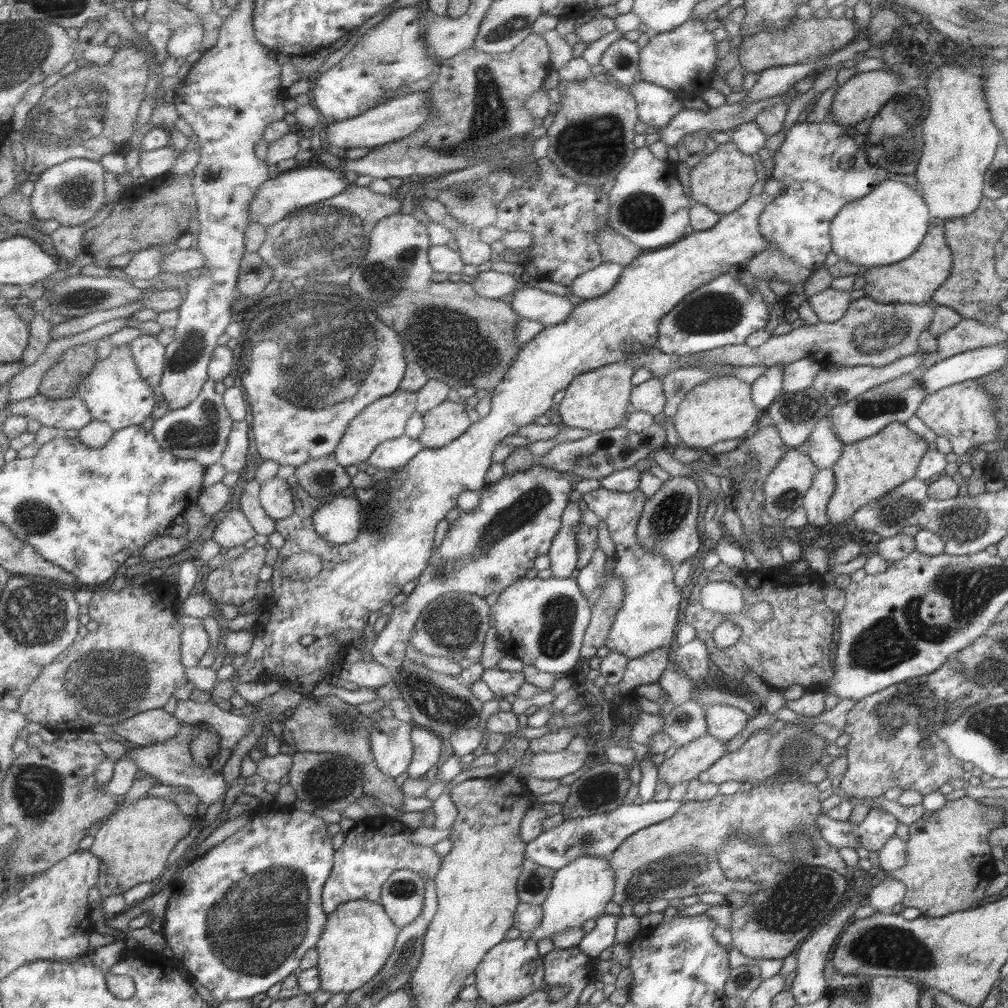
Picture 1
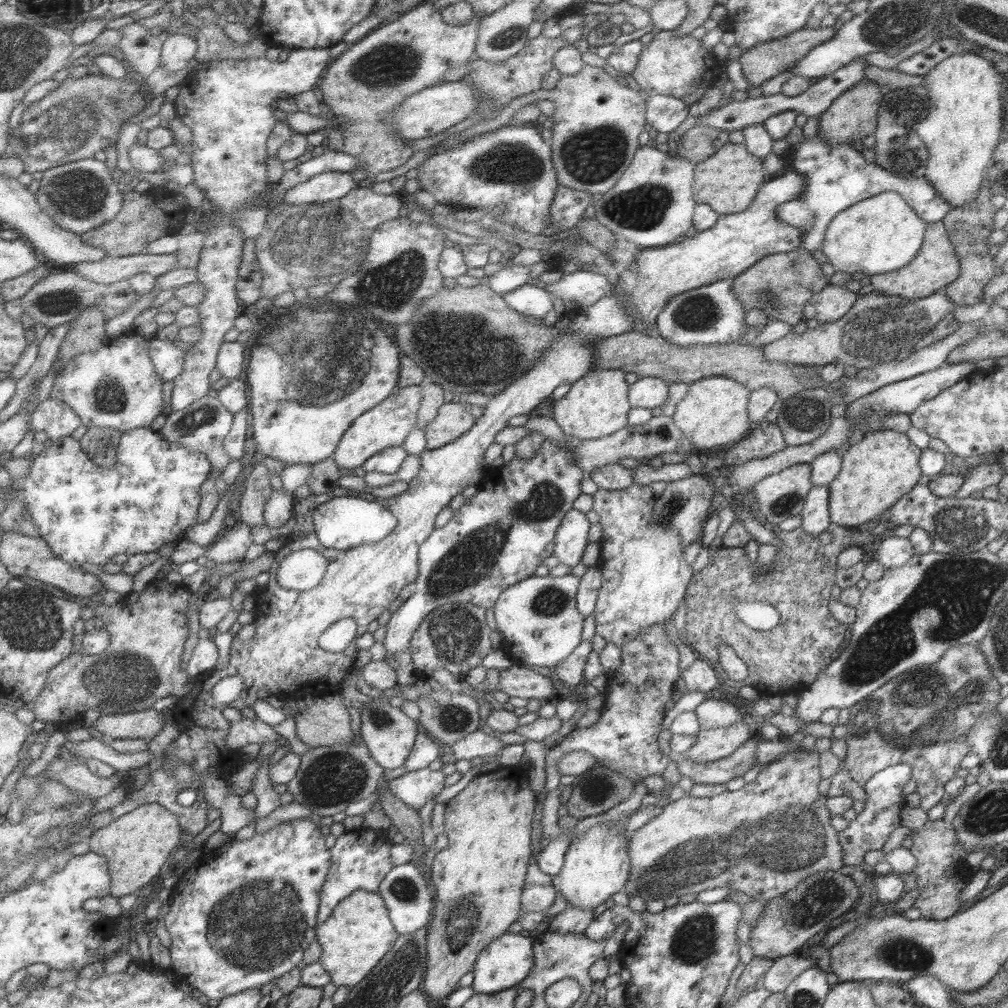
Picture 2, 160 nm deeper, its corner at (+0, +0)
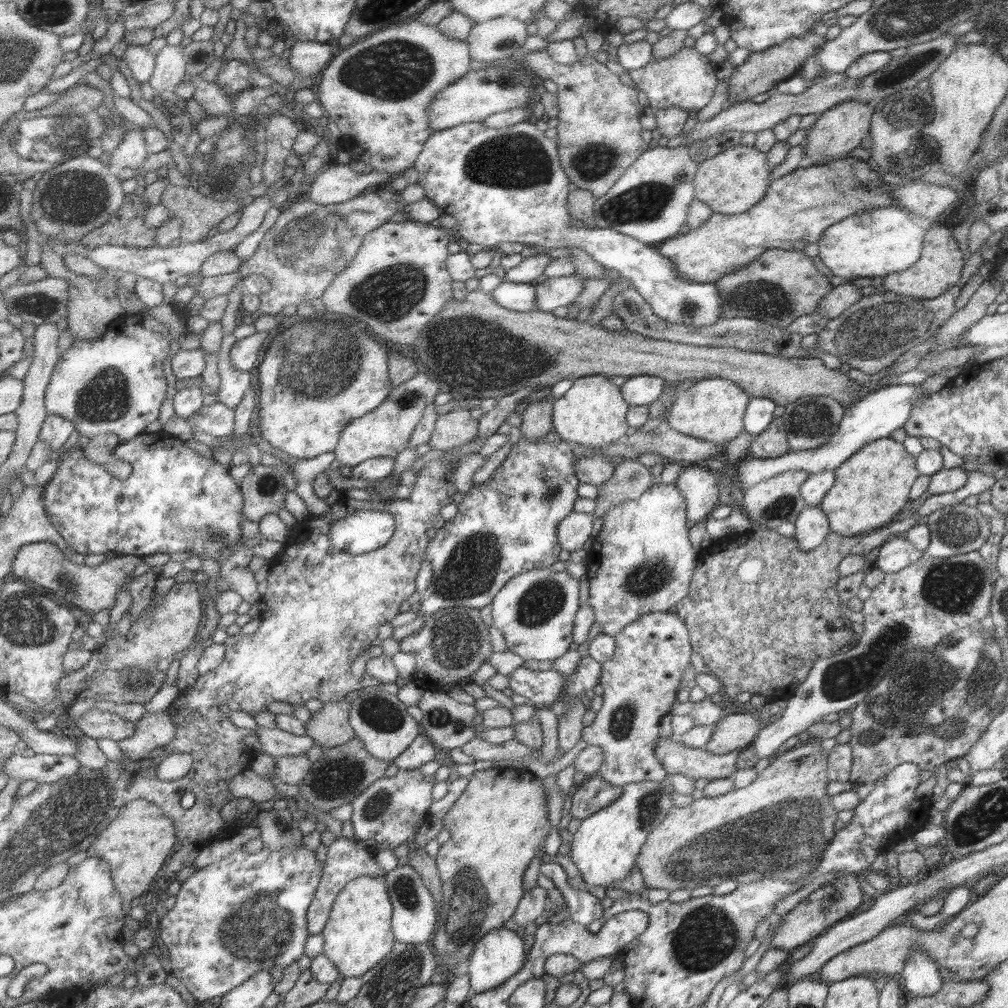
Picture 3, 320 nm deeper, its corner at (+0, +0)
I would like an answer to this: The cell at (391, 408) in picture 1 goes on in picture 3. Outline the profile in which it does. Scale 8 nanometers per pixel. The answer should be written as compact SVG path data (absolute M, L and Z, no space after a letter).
M416 372L409 380L393 387L379 406L343 427L333 450L336 460L341 465L352 467L368 458L388 456L394 459L398 452L408 446L409 437L425 409L434 402L435 396L445 389L437 382L437 378Z

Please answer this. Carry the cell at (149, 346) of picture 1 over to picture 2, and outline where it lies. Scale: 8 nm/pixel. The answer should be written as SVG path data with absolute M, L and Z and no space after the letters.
M153 338L152 359L163 381L175 381L184 371L188 352L174 341Z

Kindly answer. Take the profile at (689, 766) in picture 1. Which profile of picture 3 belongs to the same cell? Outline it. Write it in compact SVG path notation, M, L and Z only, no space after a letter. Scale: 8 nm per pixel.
M731 713L715 724L713 735L704 750L721 756L735 750L743 750L753 743L762 728L760 718L752 713Z

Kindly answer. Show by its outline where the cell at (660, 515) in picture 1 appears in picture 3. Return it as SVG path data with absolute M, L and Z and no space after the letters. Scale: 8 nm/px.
M704 464L684 465L674 485L686 502L686 517L689 527L702 522L717 505L719 474L711 473Z

